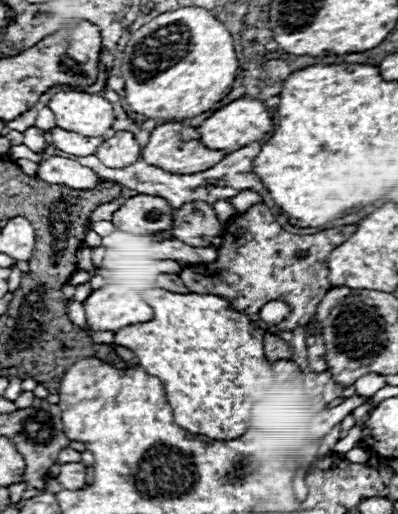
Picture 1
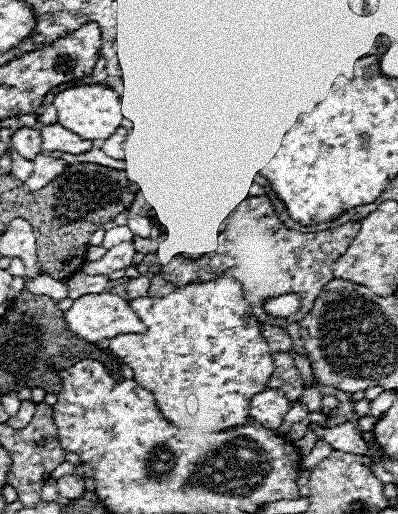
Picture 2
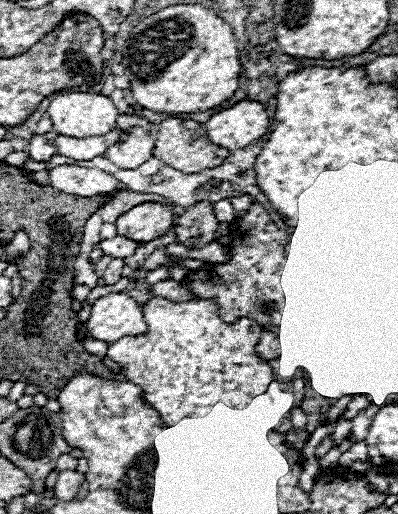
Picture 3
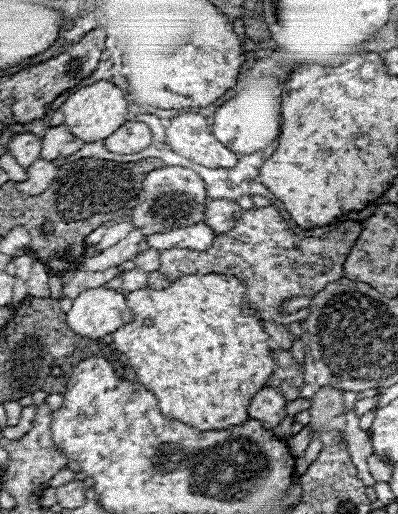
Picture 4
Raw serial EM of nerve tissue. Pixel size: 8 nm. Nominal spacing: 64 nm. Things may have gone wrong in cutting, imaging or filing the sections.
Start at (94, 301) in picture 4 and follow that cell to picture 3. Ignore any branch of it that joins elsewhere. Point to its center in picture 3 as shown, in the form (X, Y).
(116, 316)

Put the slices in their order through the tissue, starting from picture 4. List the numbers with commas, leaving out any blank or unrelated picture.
4, 2, 1, 3

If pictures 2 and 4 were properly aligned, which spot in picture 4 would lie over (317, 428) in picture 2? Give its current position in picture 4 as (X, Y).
(312, 430)

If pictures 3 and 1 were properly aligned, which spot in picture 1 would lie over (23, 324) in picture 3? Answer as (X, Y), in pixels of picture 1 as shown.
(21, 320)

